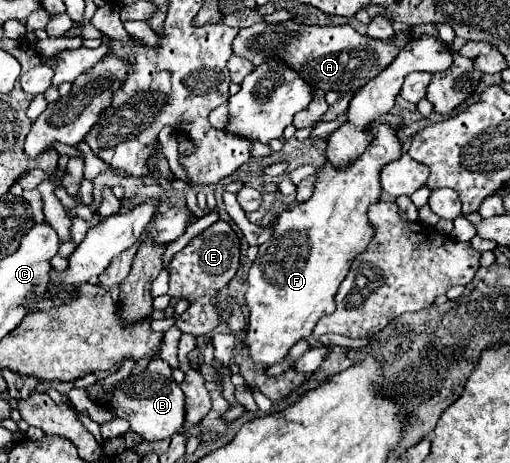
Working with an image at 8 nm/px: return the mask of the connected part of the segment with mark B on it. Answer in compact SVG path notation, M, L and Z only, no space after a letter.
M149 359L149 365L145 371L139 371L137 375L131 375L125 383L115 387L101 387L103 401L107 403L107 409L111 409L117 417L125 417L131 425L131 431L137 433L145 441L157 441L157 439L171 438L183 427L183 415L185 415L185 403L183 403L183 391L175 383L171 375L171 367L159 359Z

